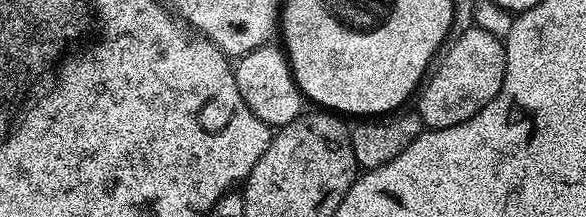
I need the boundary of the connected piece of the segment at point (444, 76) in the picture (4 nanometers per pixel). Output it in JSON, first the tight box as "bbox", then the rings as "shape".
{"bbox":[415,25,507,131],"shape":[[[476,25],[467,29],[467,33],[456,36],[448,47],[440,56],[441,64],[440,59],[436,64],[437,72],[435,67],[427,82],[420,88],[421,100],[415,107],[422,124],[434,131],[447,131],[455,125],[469,122],[471,117],[479,113],[479,109],[487,105],[487,101],[500,93],[503,77],[507,74],[506,44]]]}

